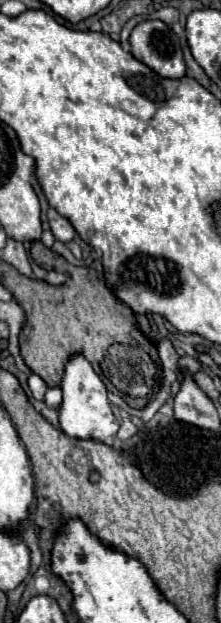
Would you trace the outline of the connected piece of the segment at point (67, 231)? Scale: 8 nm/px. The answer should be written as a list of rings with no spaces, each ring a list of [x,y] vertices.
[[[48,208],[48,222],[50,222],[50,228],[52,228],[52,234],[58,238],[58,240],[62,240],[62,242],[70,242],[72,238],[74,238],[74,234],[76,234],[76,230],[74,230],[74,226],[64,218],[64,216],[60,216],[54,208]]]

